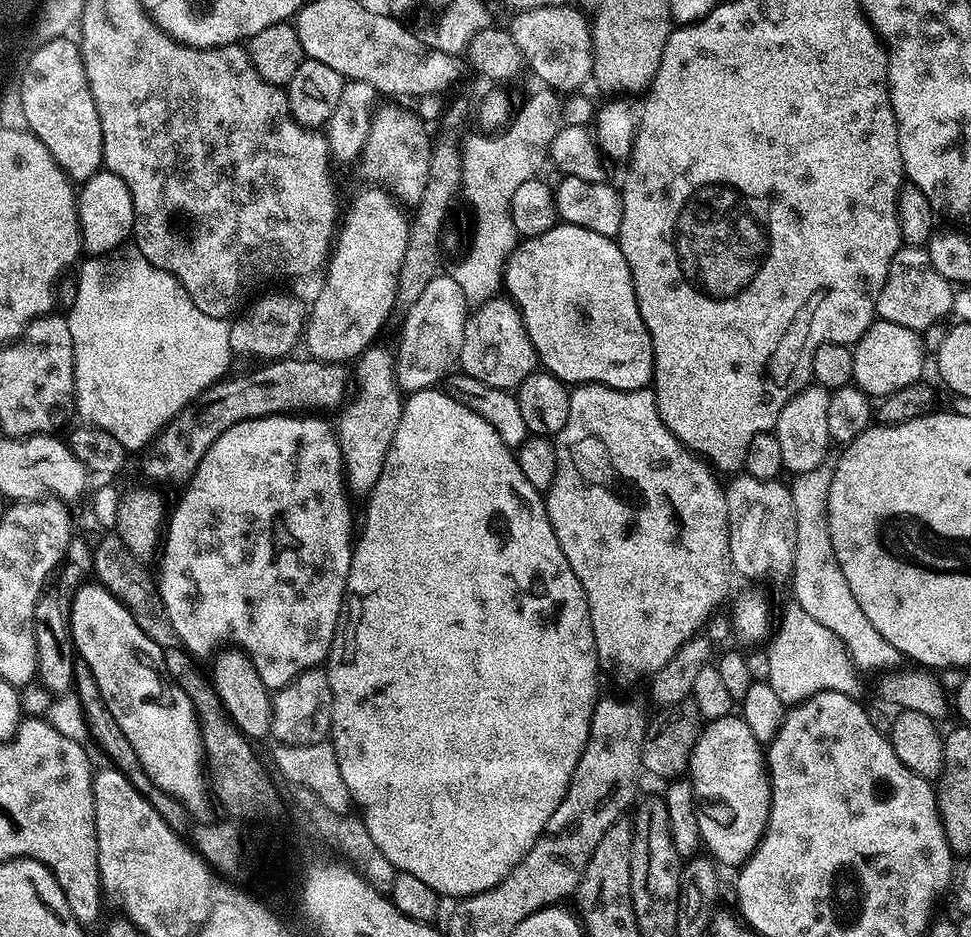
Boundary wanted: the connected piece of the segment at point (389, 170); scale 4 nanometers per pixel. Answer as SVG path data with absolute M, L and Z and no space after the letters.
M394 102L380 107L373 113L372 129L365 146L365 157L378 164L383 176L389 180L389 187L397 197L407 198L410 204L421 200L422 192L429 177L431 135L427 135L422 120L413 112L396 106Z

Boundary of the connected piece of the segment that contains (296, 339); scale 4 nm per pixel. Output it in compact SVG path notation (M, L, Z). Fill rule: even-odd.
M268 294L258 299L242 316L237 315L229 325L230 348L233 355L254 356L262 362L285 359L289 357L296 344L300 344L307 327L308 306L290 294Z

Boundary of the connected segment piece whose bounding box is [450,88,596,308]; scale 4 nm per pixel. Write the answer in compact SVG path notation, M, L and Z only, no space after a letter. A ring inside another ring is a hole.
M538 88L524 104L520 112L501 129L501 131L490 134L482 134L473 140L472 146L463 149L463 182L461 184L462 194L467 198L474 214L474 228L472 240L465 254L450 274L456 280L459 287L464 291L464 296L471 307L477 308L488 300L495 299L503 285L504 265L507 264L508 256L519 243L520 237L514 227L514 220L510 215L510 201L514 193L522 184L528 180L535 179L544 164L549 161L550 146L558 132L565 127L585 126L587 127L594 119L596 104L585 94L574 94L563 98L555 90Z

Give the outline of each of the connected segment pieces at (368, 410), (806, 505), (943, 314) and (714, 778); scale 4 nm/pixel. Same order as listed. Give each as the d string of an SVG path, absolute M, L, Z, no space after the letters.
M373 344L357 357L354 367L352 382L354 388L356 384L356 390L352 400L350 398L345 403L336 429L343 452L346 482L353 493L364 496L377 484L378 475L385 465L390 443L401 422L404 394L397 382L395 355L391 349Z
M827 458L816 468L797 475L793 479L794 482L791 481L790 484L792 501L794 502L794 522L796 523L794 566L790 577L790 585L792 584L791 599L802 610L806 610L806 614L810 614L810 618L814 618L814 622L826 626L826 630L830 630L830 634L834 634L840 639L848 659L851 660L852 666L857 673L884 672L883 674L888 674L900 668L898 667L902 663L900 652L894 650L894 646L890 646L890 642L886 642L886 638L882 638L882 634L878 634L878 630L874 630L870 618L866 618L866 613L858 607L858 601L855 600L854 593L850 591L850 586L846 583L844 575L842 575L842 566L838 566L838 558L834 558L834 542L830 542L828 510L830 486L833 482L835 466L835 459Z
M902 246L890 262L886 282L876 303L876 315L886 322L894 322L922 333L925 328L939 325L952 316L955 297L953 283L934 270L924 246Z
M739 715L720 716L701 727L688 772L696 795L703 847L709 848L707 851L717 865L739 869L764 837L772 805L772 783L768 781L762 744L755 740L750 727Z

